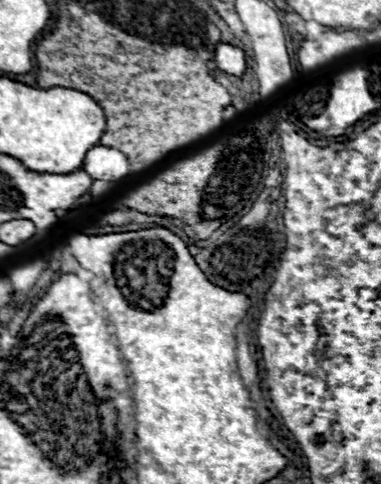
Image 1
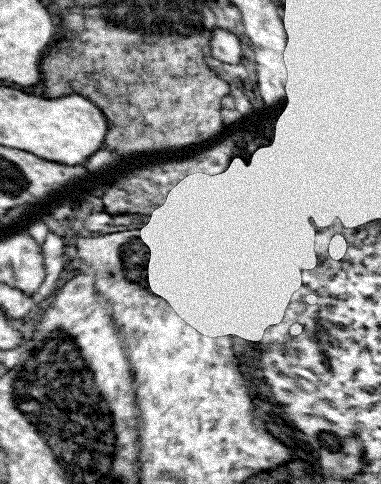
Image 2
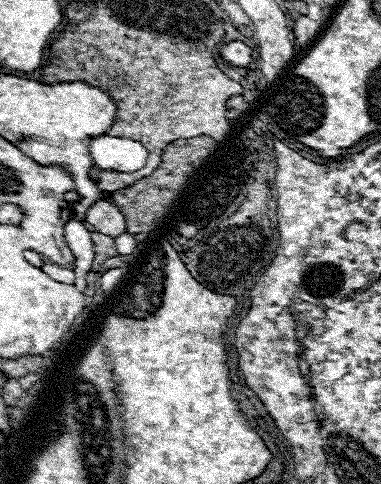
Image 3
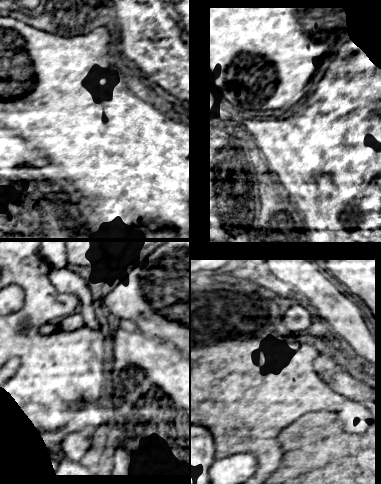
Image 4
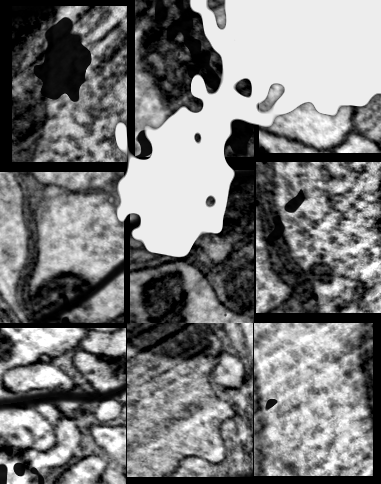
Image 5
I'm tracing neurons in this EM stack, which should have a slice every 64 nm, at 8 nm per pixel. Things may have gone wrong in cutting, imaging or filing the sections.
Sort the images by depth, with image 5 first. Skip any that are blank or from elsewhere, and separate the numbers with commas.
5, 2, 1, 4, 3

